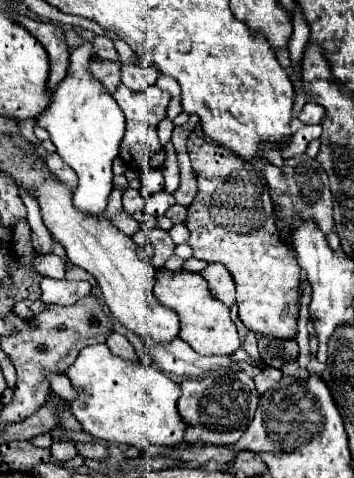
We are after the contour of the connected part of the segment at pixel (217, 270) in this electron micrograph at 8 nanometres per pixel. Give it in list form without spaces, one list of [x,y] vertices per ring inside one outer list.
[[[210,263],[204,271],[202,277],[208,281],[210,291],[214,293],[214,297],[218,297],[226,307],[234,305],[234,281],[232,275],[228,273],[228,269],[220,263]]]

